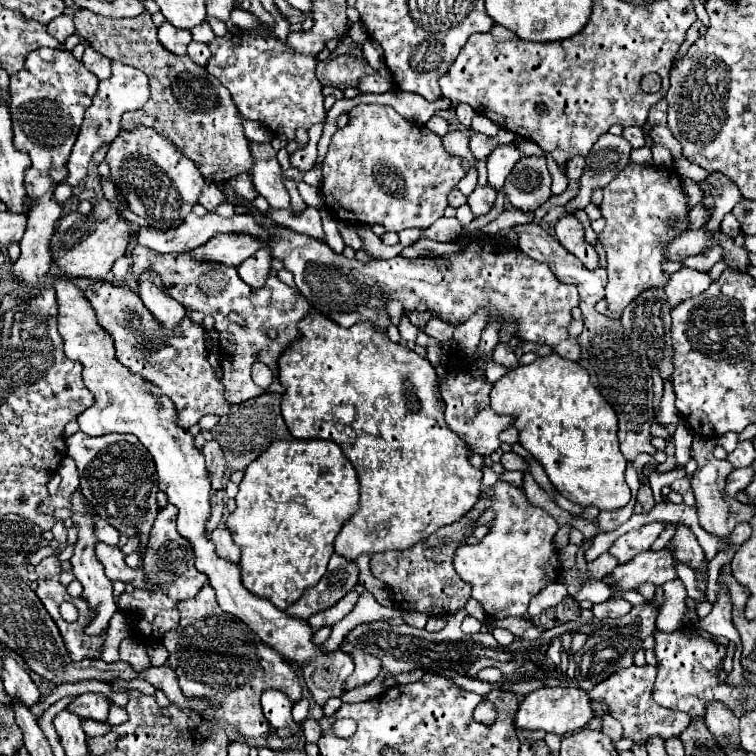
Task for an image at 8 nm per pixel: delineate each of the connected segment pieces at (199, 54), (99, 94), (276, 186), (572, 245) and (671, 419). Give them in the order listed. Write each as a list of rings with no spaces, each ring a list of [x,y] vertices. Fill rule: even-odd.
[[[192,41],[192,43],[188,45],[188,57],[190,57],[196,65],[206,67],[206,63],[208,63],[208,59],[210,59],[210,49],[208,49],[208,45],[204,45],[204,43]]]
[[[112,61],[110,79],[100,81],[98,91],[94,95],[94,101],[84,113],[84,123],[80,127],[78,141],[76,141],[76,145],[72,149],[72,155],[70,155],[70,161],[68,161],[68,177],[66,177],[64,183],[72,185],[72,187],[78,187],[80,183],[84,183],[86,169],[88,169],[88,163],[92,159],[92,153],[98,147],[102,147],[104,143],[110,143],[110,141],[114,141],[118,137],[122,115],[128,113],[128,111],[140,109],[148,101],[148,95],[150,95],[150,89],[148,89],[146,75],[142,71],[138,71],[134,67],[128,67],[128,65],[120,63],[120,61]]]
[[[250,141],[250,153],[254,159],[250,175],[256,191],[270,203],[270,207],[290,209],[290,195],[282,183],[282,171],[272,145]]]
[[[564,215],[556,221],[556,239],[566,247],[570,253],[574,253],[586,269],[598,267],[598,255],[592,245],[584,241],[584,227],[574,215]]]
[[[664,379],[664,391],[662,391],[662,399],[660,399],[660,407],[656,413],[656,421],[666,427],[670,423],[678,423],[682,419],[682,415],[678,413],[676,405],[674,405],[674,389],[672,383],[668,379]]]

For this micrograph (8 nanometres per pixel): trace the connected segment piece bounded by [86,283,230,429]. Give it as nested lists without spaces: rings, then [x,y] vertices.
[[[92,283],[86,287],[86,297],[90,299],[98,315],[98,323],[114,339],[116,359],[132,373],[138,373],[150,383],[158,385],[172,399],[178,409],[178,425],[188,429],[208,413],[228,413],[230,405],[226,405],[226,399],[222,397],[224,385],[220,379],[216,379],[214,369],[208,363],[208,351],[204,341],[206,329],[200,323],[194,323],[186,315],[176,329],[162,327],[144,307],[140,295],[126,285]]]

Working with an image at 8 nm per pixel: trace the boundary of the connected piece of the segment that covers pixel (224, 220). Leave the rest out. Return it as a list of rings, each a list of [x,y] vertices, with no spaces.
[[[190,213],[186,217],[186,221],[176,227],[176,229],[170,229],[170,231],[158,231],[158,229],[140,229],[136,233],[136,241],[144,247],[150,247],[158,253],[184,253],[184,251],[190,251],[190,249],[196,249],[204,243],[208,243],[212,237],[220,235],[220,233],[236,233],[236,235],[252,235],[256,239],[262,239],[262,241],[270,241],[270,233],[268,229],[264,227],[264,223],[258,223],[252,215],[232,215],[232,217],[220,217],[220,215],[214,215],[214,213],[206,213],[204,217],[198,217],[194,213]]]

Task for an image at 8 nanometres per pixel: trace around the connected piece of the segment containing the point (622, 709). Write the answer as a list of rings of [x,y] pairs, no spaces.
[[[632,665],[628,669],[618,669],[618,673],[598,683],[592,691],[588,691],[588,695],[594,701],[602,699],[608,703],[610,715],[618,719],[624,727],[624,737],[632,739],[634,743],[646,743],[652,735],[660,735],[662,739],[680,735],[690,725],[690,717],[686,717],[686,713],[674,713],[672,709],[662,709],[660,705],[654,705],[654,699],[650,697],[652,685],[654,685],[654,667]]]

